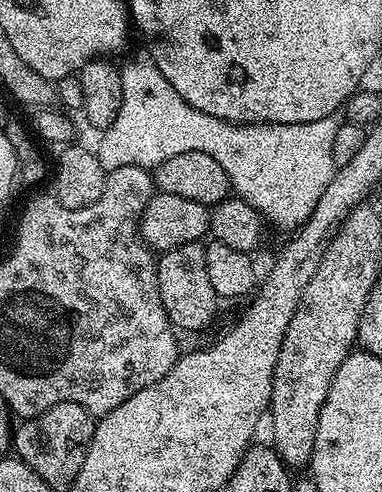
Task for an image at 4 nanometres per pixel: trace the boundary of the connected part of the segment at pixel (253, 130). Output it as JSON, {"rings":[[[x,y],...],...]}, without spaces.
{"rings":[[[141,49],[138,55],[130,57],[121,67],[121,80],[123,81],[123,105],[119,105],[119,114],[115,117],[115,121],[111,121],[109,127],[104,128],[101,140],[95,146],[95,154],[99,165],[103,165],[103,169],[108,173],[115,169],[123,169],[124,167],[144,167],[146,169],[156,168],[158,163],[167,161],[171,157],[179,157],[179,153],[191,153],[198,151],[199,153],[207,153],[207,157],[215,157],[215,161],[219,161],[219,165],[223,165],[223,173],[227,173],[229,185],[232,194],[239,199],[245,199],[247,205],[251,205],[259,214],[262,220],[274,223],[281,231],[296,232],[298,227],[302,227],[307,221],[307,217],[311,217],[311,213],[315,209],[315,205],[319,201],[319,197],[323,197],[323,189],[327,189],[327,185],[331,181],[335,164],[331,157],[331,144],[335,141],[335,129],[339,125],[337,115],[328,115],[327,117],[319,117],[319,121],[311,121],[310,123],[247,123],[238,125],[228,123],[217,117],[211,117],[207,113],[203,113],[199,109],[195,109],[191,105],[187,105],[187,101],[183,101],[183,97],[179,97],[179,93],[175,93],[175,89],[171,89],[171,81],[167,81],[167,77],[163,77],[163,73],[159,73],[159,69],[155,65],[155,61],[150,57],[149,52]]]}

